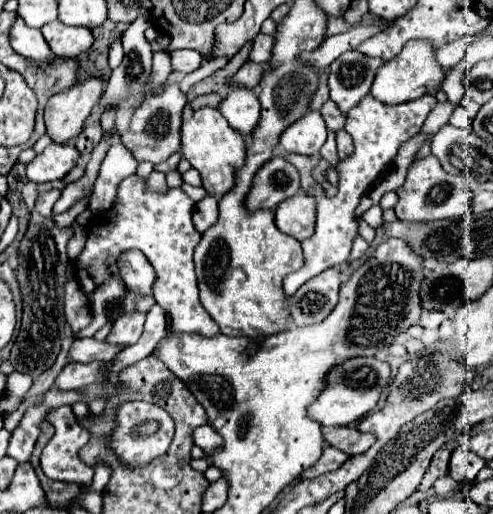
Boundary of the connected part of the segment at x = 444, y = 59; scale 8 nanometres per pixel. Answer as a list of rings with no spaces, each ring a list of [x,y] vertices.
[[[465,36],[465,38],[461,38],[461,40],[455,40],[455,42],[439,48],[437,54],[435,54],[435,60],[437,60],[439,66],[443,66],[443,68],[455,66],[459,60],[463,60],[465,50],[467,50],[467,46],[469,46],[473,40],[475,40],[473,36]]]

